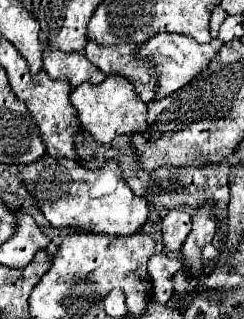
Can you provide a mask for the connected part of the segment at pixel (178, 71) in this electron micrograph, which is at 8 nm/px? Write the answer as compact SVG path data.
M155 35L151 37L145 45L139 47L139 57L141 59L149 59L155 63L155 69L159 71L159 87L157 87L157 95L155 99L161 99L177 89L181 89L183 85L187 85L195 75L201 73L201 69L205 69L211 59L221 51L223 41L221 39L211 39L211 43L197 43L195 39L191 39L189 35Z

